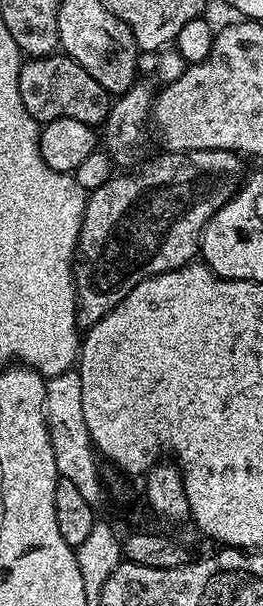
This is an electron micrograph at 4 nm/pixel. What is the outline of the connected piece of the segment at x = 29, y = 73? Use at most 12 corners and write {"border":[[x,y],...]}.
{"border":[[62,53],[19,68],[25,110],[99,125],[113,102]]}

